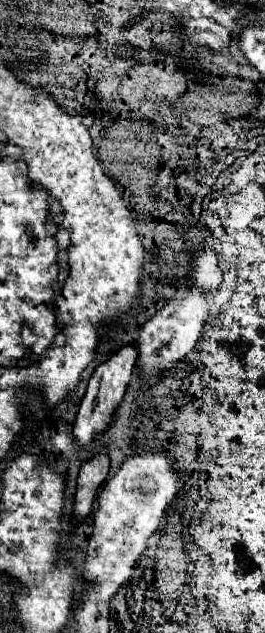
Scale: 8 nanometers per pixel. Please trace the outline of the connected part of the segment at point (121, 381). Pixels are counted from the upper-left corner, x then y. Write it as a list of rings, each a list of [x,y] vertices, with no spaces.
[[[123,344],[103,364],[99,364],[95,368],[95,372],[93,372],[93,376],[89,380],[87,394],[81,400],[77,422],[75,422],[75,428],[73,428],[73,434],[75,434],[75,440],[77,440],[79,446],[87,448],[91,444],[91,440],[95,438],[95,434],[103,432],[109,426],[111,414],[119,406],[119,402],[121,402],[121,398],[125,394],[125,388],[127,388],[127,384],[131,380],[131,372],[133,372],[135,362],[137,362],[137,350],[131,344]]]

